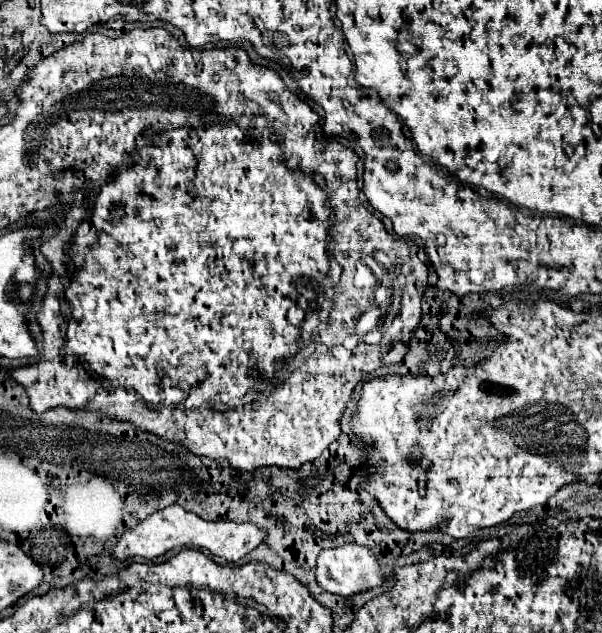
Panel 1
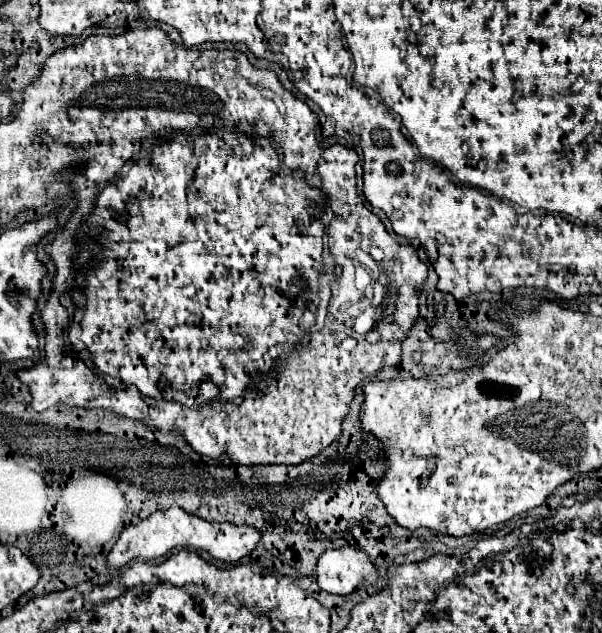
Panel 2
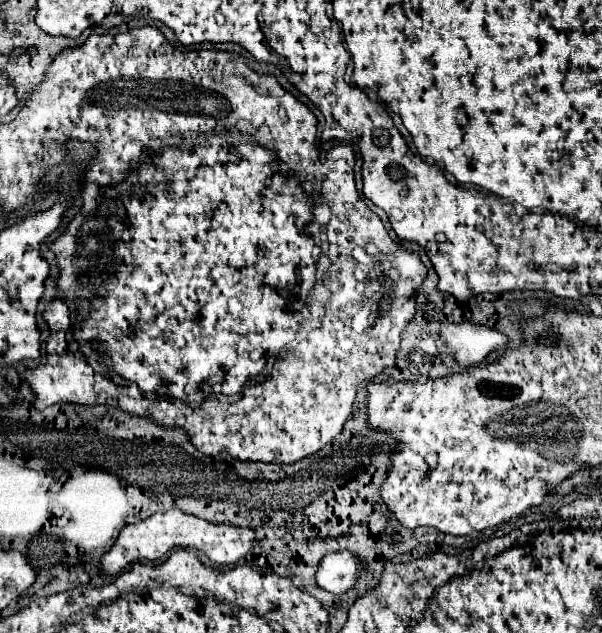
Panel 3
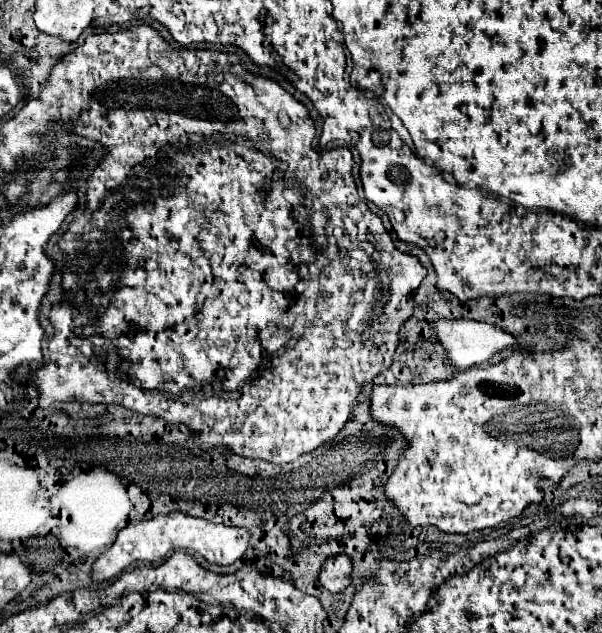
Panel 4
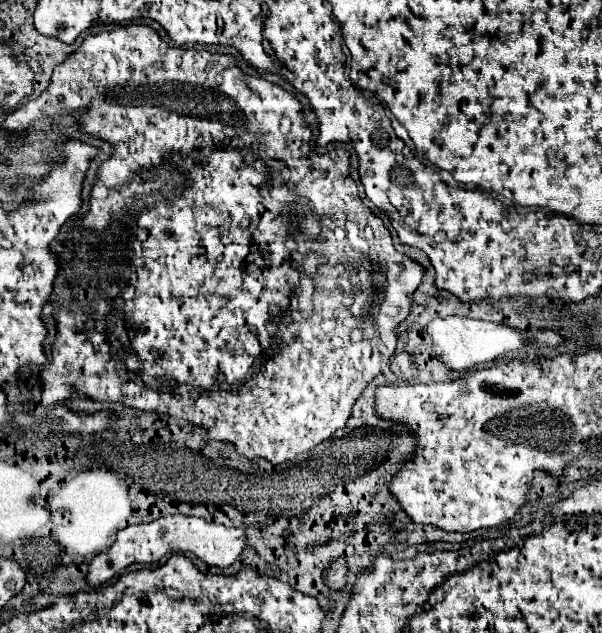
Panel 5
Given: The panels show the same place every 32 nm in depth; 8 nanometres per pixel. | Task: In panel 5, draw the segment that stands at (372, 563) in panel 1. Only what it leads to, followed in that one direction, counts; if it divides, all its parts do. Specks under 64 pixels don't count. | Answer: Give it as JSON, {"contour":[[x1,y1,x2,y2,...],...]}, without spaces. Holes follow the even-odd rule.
{"contour":[[336,560,336,564,330,564,328,572,326,572,326,584,330,588,342,588,346,584,346,562,344,560]]}

